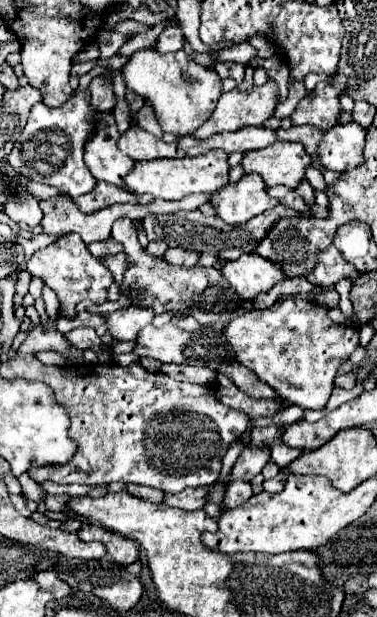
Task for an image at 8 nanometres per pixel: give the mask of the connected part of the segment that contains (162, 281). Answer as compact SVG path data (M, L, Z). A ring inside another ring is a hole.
M120 218L116 222L116 228L112 228L112 238L116 242L124 244L124 252L128 254L130 268L124 274L124 280L120 284L120 292L126 294L136 306L150 306L154 308L156 314L170 312L170 314L186 314L194 316L200 324L216 324L222 322L224 326L234 320L234 316L240 316L242 312L254 310L252 300L242 300L228 284L228 280L222 276L220 270L216 268L202 268L202 266L192 266L192 268L178 268L170 266L168 262L156 260L148 252L140 248L138 238L134 236L134 224L128 218Z

